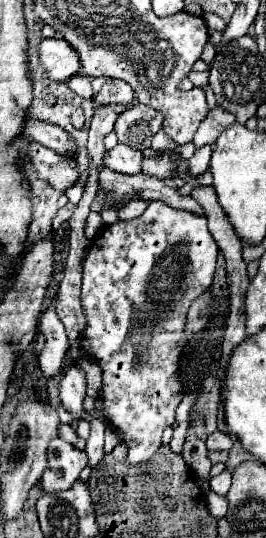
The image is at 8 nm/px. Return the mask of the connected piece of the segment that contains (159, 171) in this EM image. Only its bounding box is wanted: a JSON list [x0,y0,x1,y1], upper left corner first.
[144,152,178,180]

